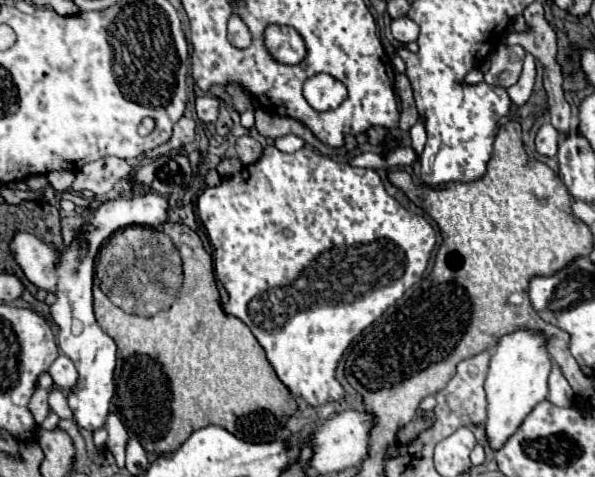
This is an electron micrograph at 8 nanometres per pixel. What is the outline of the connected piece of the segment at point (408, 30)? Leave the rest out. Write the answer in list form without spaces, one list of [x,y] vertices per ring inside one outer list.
[[[400,16],[392,20],[392,36],[400,42],[400,44],[408,44],[412,40],[418,38],[418,24],[414,20],[410,20],[408,16]]]

